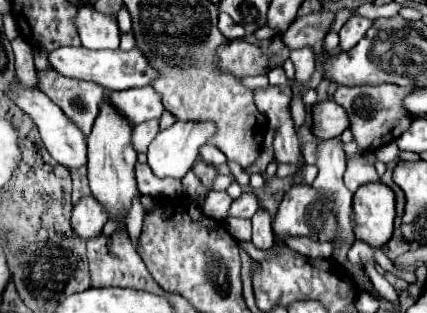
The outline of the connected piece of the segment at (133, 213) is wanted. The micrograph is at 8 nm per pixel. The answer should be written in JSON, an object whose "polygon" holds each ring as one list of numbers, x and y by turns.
{"polygon":[[140,191,137,192,136,196,132,201,131,208,127,215,127,231,131,238,133,246,137,247,137,242,142,230,144,209,140,203,142,194]]}

